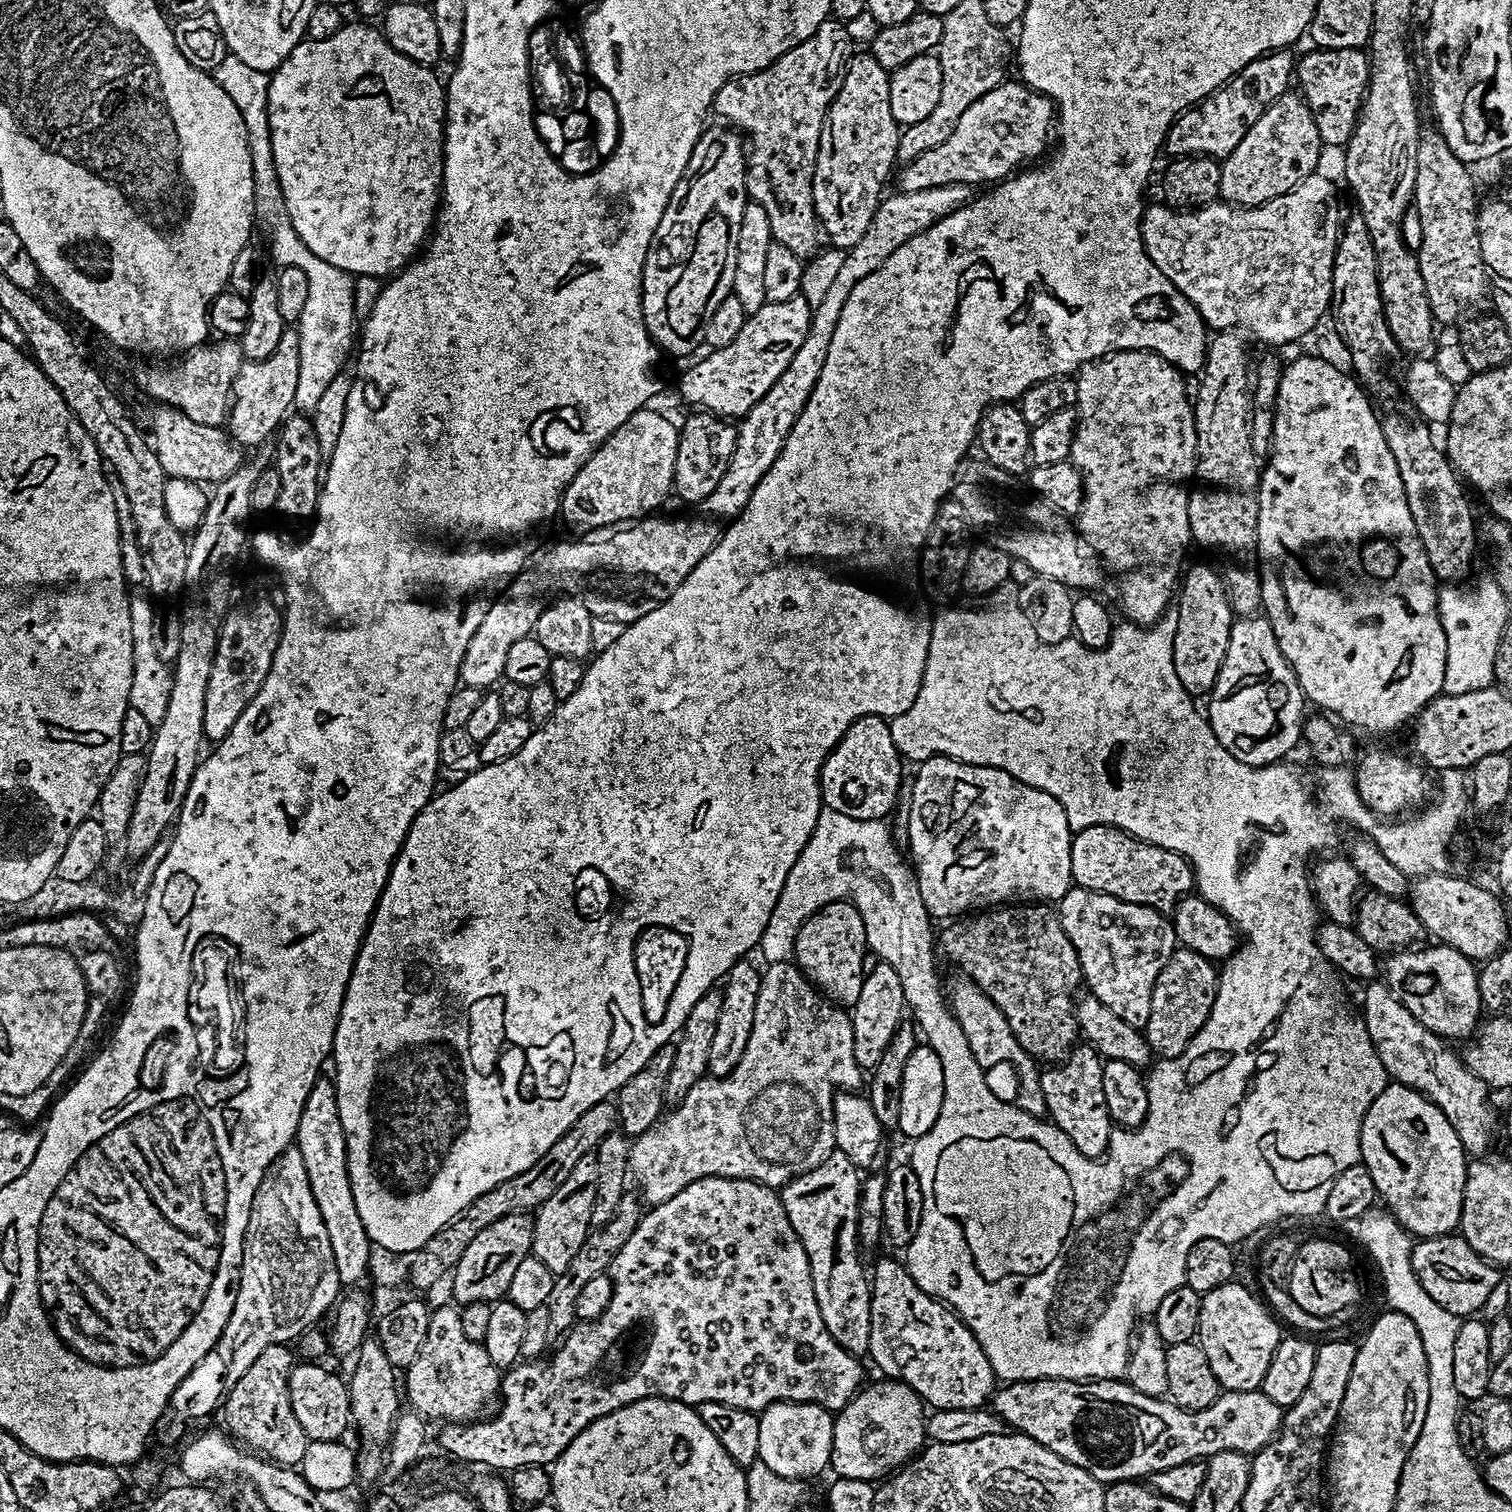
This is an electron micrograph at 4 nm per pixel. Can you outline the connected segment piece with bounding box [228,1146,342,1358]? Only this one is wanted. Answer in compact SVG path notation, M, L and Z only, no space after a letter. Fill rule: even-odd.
M295 1146L281 1154L256 1193L239 1273L240 1286L228 1320L264 1320L264 1328L248 1328L248 1336L252 1336L248 1348L252 1348L255 1358L258 1358L256 1352L262 1354L266 1346L288 1344L302 1337L341 1295L330 1234L326 1234L326 1222L322 1222L318 1202L310 1194L306 1162L302 1162L302 1154Z

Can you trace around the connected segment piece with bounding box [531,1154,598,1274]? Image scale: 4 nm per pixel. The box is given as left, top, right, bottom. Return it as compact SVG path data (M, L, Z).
M589 1154L578 1158L574 1170L570 1170L566 1182L562 1182L562 1186L558 1186L558 1190L554 1190L554 1194L550 1194L550 1198L546 1198L546 1202L541 1204L534 1212L534 1223L532 1225L532 1251L531 1255L536 1256L552 1271L554 1274L567 1272L570 1262L574 1258L574 1254L578 1254L578 1246L582 1246L582 1242L592 1228L590 1222L590 1210L594 1207L594 1190L598 1186L598 1166L596 1165L595 1155Z

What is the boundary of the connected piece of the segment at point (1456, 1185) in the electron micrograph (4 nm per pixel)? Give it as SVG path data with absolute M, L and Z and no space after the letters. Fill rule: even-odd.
M1392 1082L1382 1090L1382 1094L1378 1094L1378 1098L1374 1098L1374 1102L1368 1107L1368 1113L1365 1114L1360 1127L1360 1160L1370 1170L1370 1178L1374 1178L1374 1186L1379 1199L1388 1203L1385 1204L1387 1211L1395 1216L1396 1221L1404 1227L1405 1232L1416 1238L1435 1238L1455 1233L1459 1229L1460 1215L1464 1213L1464 1187L1468 1181L1469 1161L1466 1159L1462 1142L1458 1138L1454 1126L1450 1126L1446 1114L1442 1114L1442 1110L1438 1110L1438 1106L1431 1100L1427 1100L1422 1093L1407 1088L1404 1084Z

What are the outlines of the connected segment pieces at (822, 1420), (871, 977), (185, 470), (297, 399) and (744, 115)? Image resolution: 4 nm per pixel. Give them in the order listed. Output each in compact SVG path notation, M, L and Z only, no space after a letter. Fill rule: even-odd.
M779 1400L769 1408L759 1413L760 1425L758 1426L759 1459L774 1474L782 1478L790 1478L801 1482L807 1481L807 1476L816 1476L823 1468L827 1469L832 1463L832 1421L833 1413L820 1404L796 1404L793 1400Z
M876 962L873 968L871 965L867 969L862 982L862 994L858 994L858 1002L851 1005L850 1015L854 1034L854 1058L861 1069L871 1070L890 1046L896 1029L900 1027L906 1016L902 982L898 982L898 974L894 974L894 966Z
M152 407L156 408L148 412L146 436L158 458L158 466L162 466L165 477L173 480L203 482L205 485L212 486L221 480L230 478L230 474L234 474L234 470L240 468L241 449L230 441L223 427L215 428L194 422L186 418L177 408Z
M227 55L217 66L214 79L220 83L222 90L230 96L230 102L238 106L238 114L242 114L242 122L246 126L246 138L252 163L254 178L254 194L252 195L252 211L255 223L264 231L268 239L268 252L276 263L277 269L297 268L306 274L306 282L310 284L310 294L306 298L306 307L298 321L300 334L300 361L298 362L298 390L294 390L294 408L300 414L312 414L312 411L324 400L328 387L336 380L336 375L344 368L348 360L348 351L354 348L354 332L352 322L355 314L355 279L350 272L338 270L338 266L330 266L330 262L322 262L298 238L294 226L290 222L290 214L286 210L286 198L282 194L282 186L278 182L278 174L274 166L274 150L270 142L270 122L268 121L268 81L269 73L254 70L234 55Z
M835 19L825 20L818 26L818 30L814 30L814 34L810 34L810 38L786 50L786 54L779 56L774 63L766 66L762 71L750 72L747 76L734 76L726 81L712 99L711 111L717 112L724 119L721 121L727 122L733 129L743 133L750 145L746 152L744 169L744 186L747 195L758 206L762 206L762 210L766 210L766 218L770 218L773 241L786 246L801 258L815 256L821 247L816 207L812 205L812 167L816 165L824 118L828 114L833 98L838 94L844 69L850 59L848 36L839 27L843 28Z

